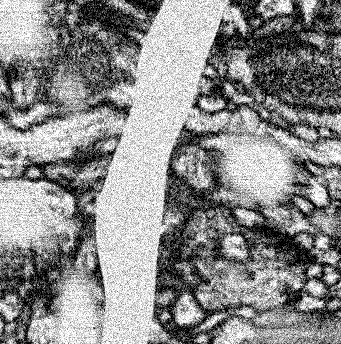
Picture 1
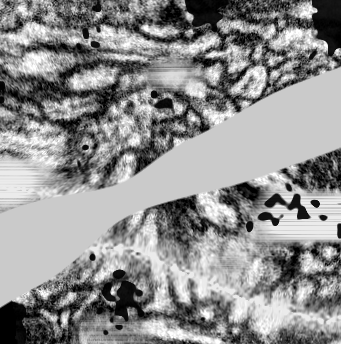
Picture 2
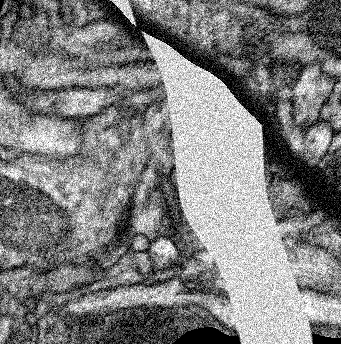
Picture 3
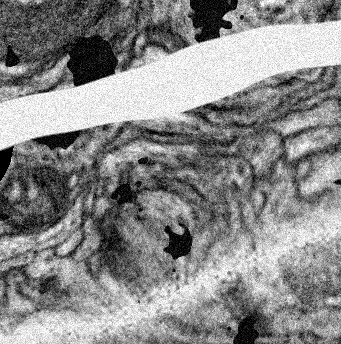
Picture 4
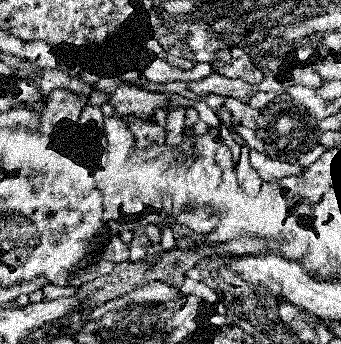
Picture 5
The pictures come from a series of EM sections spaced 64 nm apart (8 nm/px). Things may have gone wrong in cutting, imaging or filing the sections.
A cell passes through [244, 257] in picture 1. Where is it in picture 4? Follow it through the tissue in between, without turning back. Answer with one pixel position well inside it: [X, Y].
[177, 210]

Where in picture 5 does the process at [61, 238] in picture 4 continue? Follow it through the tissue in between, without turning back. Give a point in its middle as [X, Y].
[266, 168]

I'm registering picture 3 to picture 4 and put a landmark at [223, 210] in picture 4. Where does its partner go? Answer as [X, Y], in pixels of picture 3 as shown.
[164, 160]

